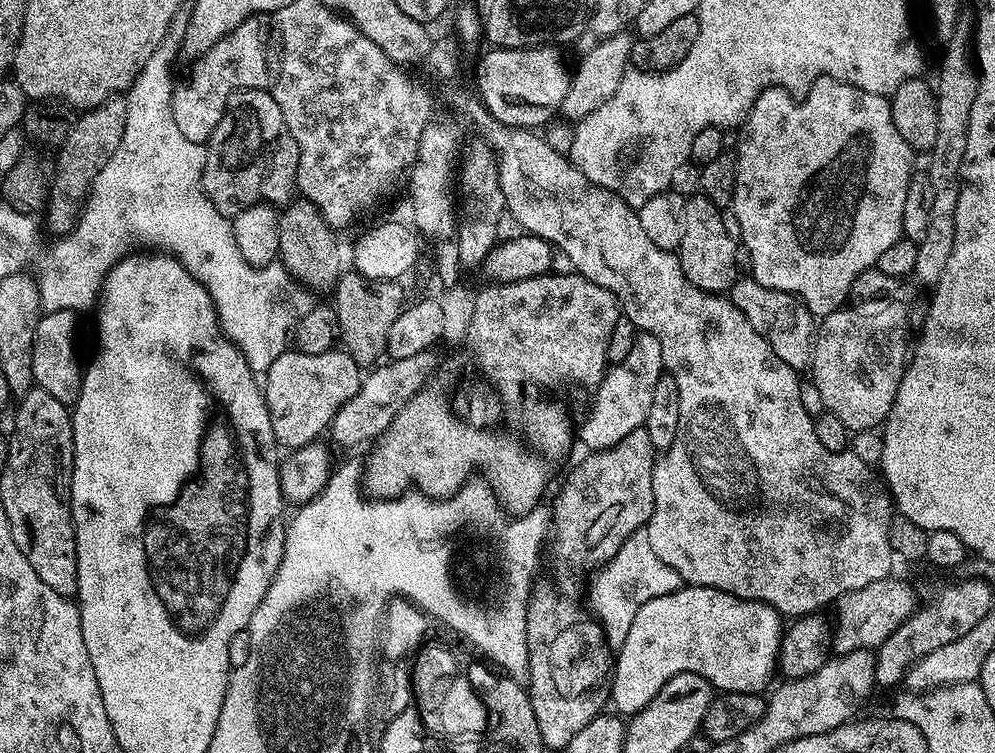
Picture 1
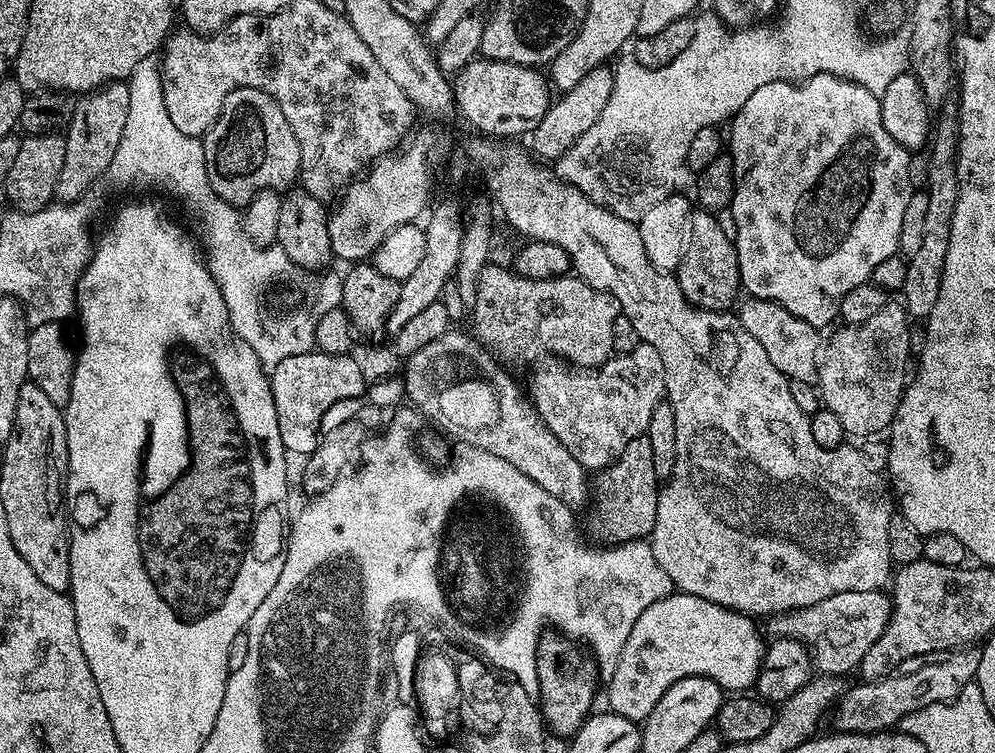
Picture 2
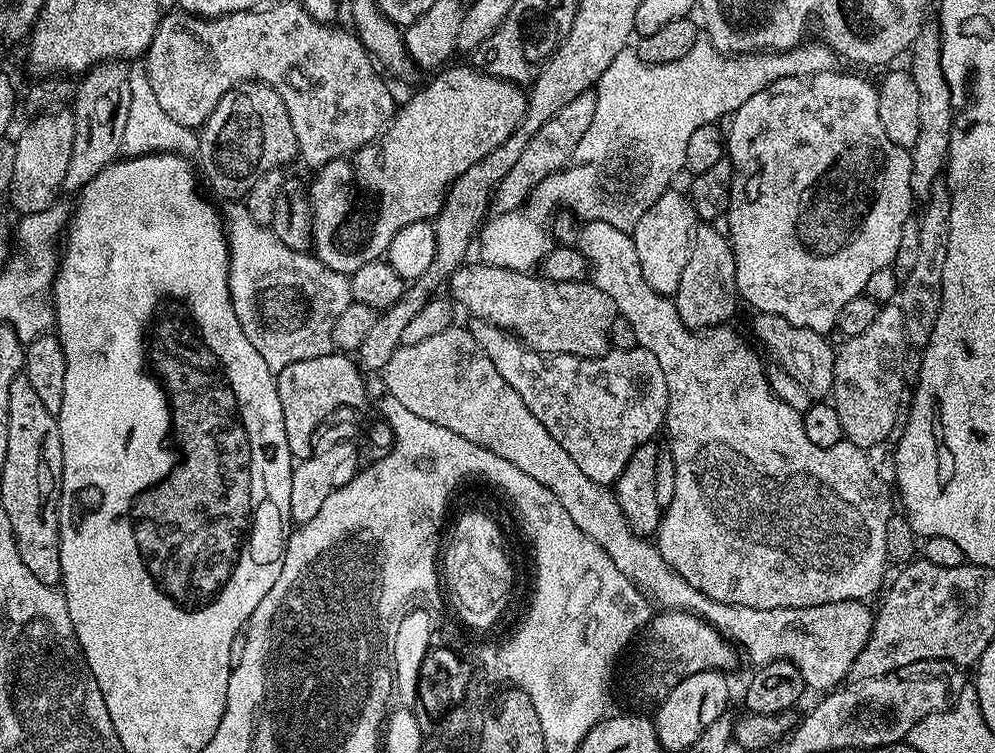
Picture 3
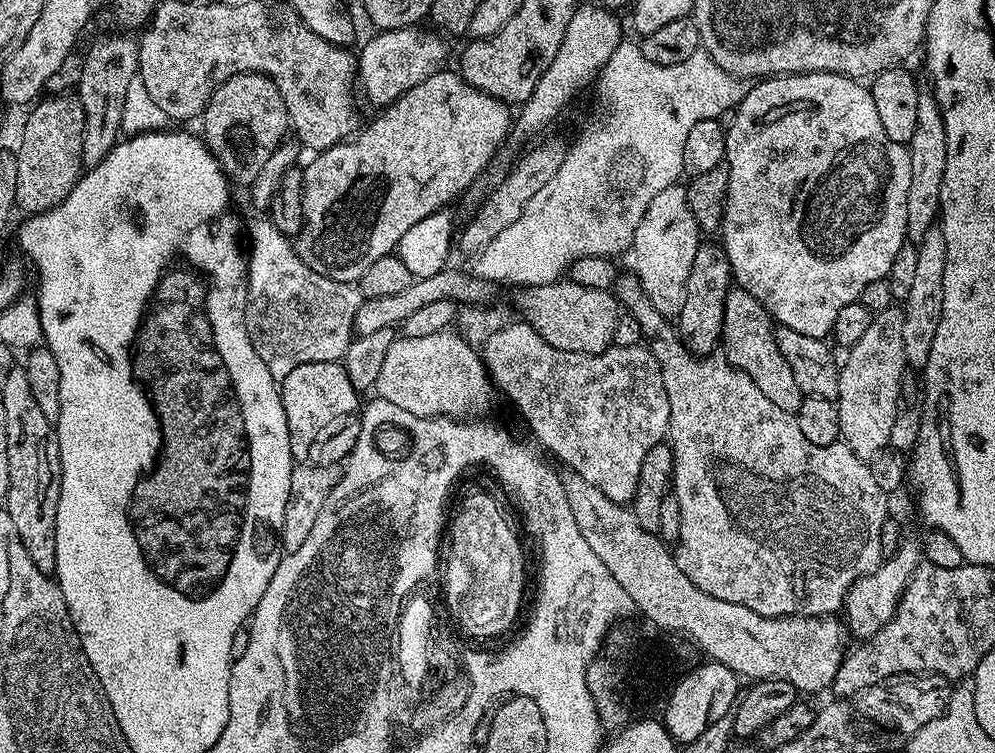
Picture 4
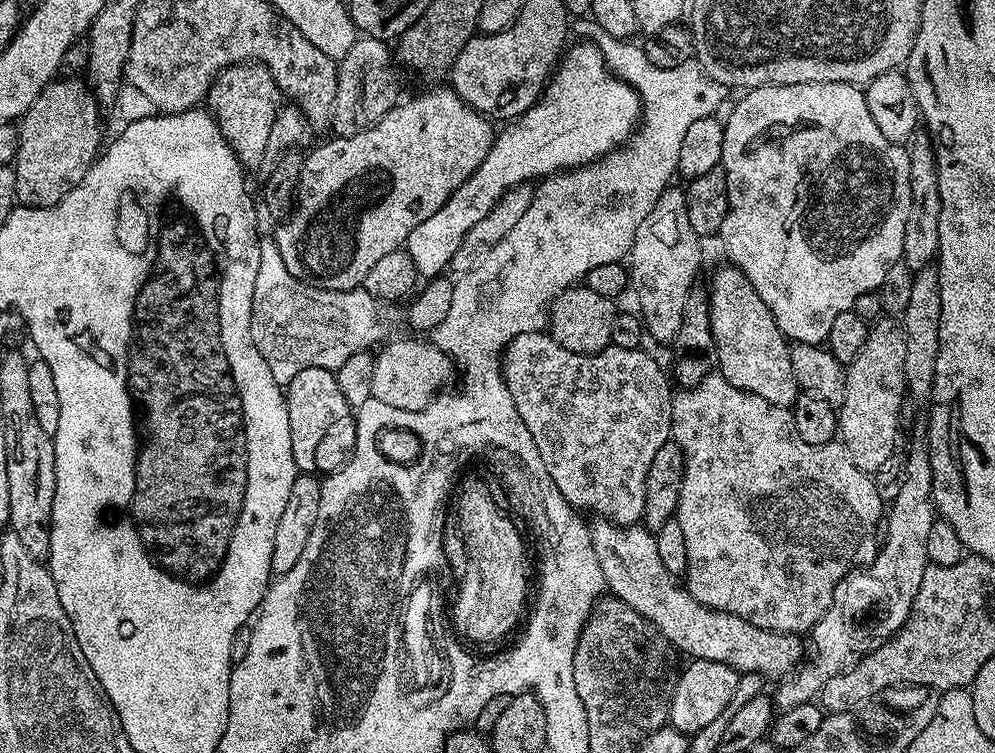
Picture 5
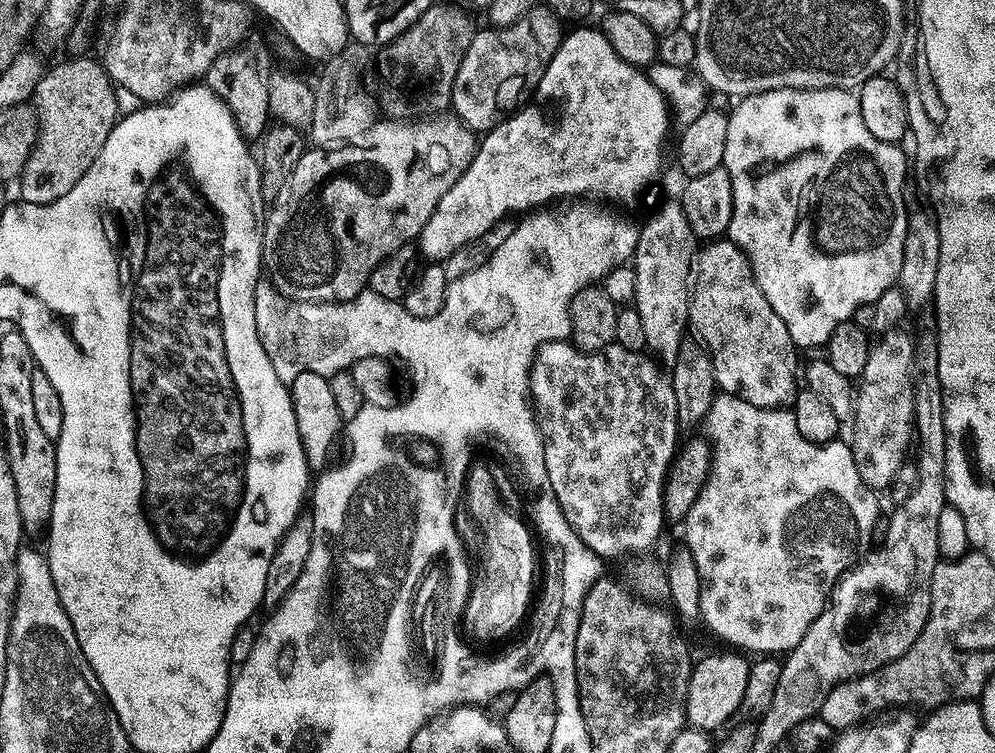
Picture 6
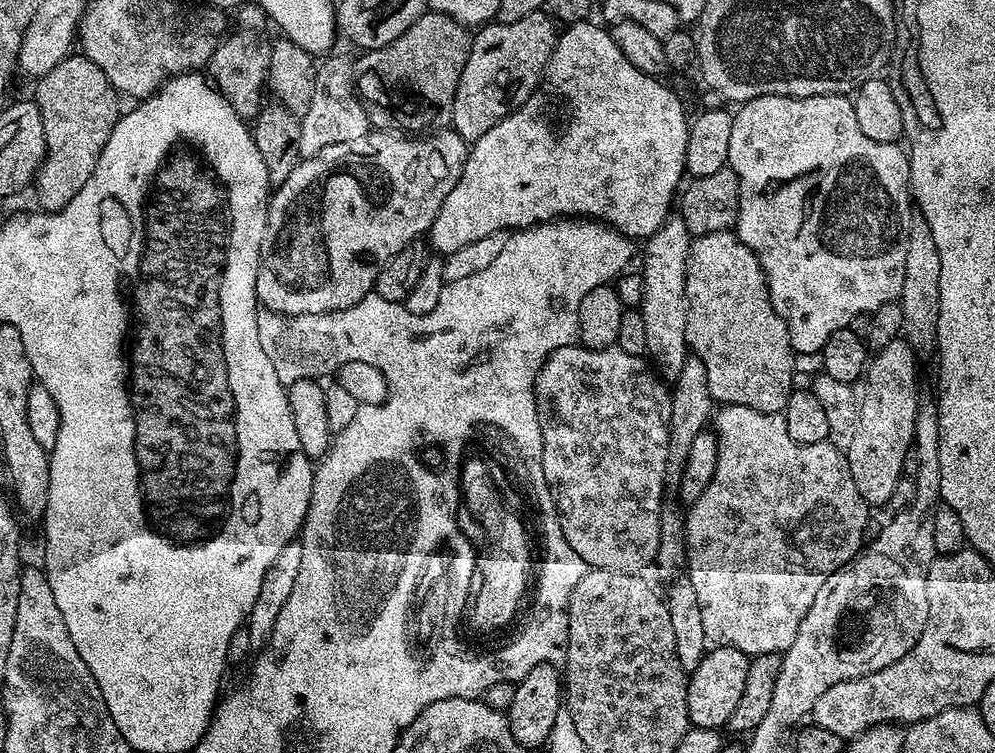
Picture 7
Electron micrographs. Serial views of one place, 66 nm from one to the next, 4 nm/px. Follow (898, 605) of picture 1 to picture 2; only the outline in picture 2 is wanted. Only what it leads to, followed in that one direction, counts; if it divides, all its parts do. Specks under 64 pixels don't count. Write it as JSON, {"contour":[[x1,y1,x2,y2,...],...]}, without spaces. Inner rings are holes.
{"contour":[[850,590,842,594,830,594,809,608,779,613,771,621,777,637,800,640,808,645,813,665,823,675,844,678,847,672,855,673,862,658,886,630,892,616,892,602,887,591]]}

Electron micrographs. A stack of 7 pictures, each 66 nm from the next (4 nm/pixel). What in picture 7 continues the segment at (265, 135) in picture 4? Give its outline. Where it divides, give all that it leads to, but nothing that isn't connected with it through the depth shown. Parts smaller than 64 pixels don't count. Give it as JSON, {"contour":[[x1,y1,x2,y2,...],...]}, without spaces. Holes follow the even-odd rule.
{"contour":[[254,2,243,4,241,3,235,9,234,15,236,15,237,22,244,25,237,32,229,31,221,39,220,45,208,59,206,72,211,83,222,94,222,98,226,98,226,102,230,102,230,106,234,106,236,113,245,122,252,122,260,113,262,101,265,99,265,97,263,98,264,92,266,96,266,81,272,46,269,37,264,37,255,28,255,24,265,23,266,17,263,10]]}

